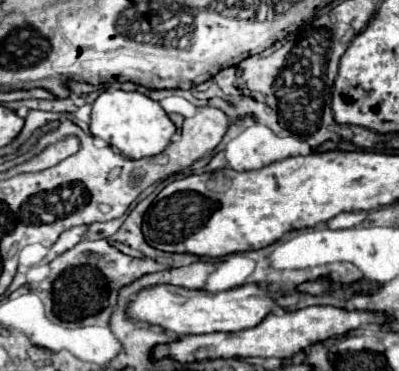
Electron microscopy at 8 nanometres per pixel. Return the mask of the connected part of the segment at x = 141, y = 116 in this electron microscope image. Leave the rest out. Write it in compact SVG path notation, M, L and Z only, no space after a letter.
M105 90L93 102L91 112L91 134L105 140L109 146L117 148L123 156L131 160L161 154L175 134L175 124L169 120L159 102L147 98L141 92Z

